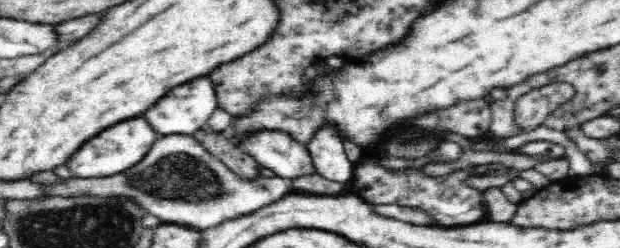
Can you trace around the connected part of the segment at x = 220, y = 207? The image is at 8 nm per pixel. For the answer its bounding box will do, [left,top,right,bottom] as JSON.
[44,135,295,231]

